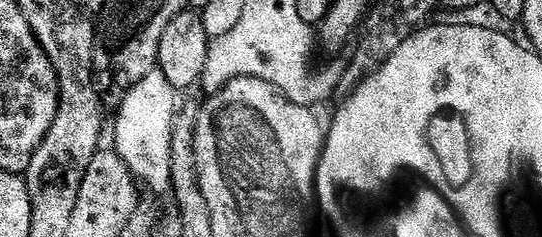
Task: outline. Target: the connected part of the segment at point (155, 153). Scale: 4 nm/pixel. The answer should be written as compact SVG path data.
M158 69L146 75L122 96L123 108L115 123L113 150L123 159L138 180L171 178L171 139L175 136L175 86Z

